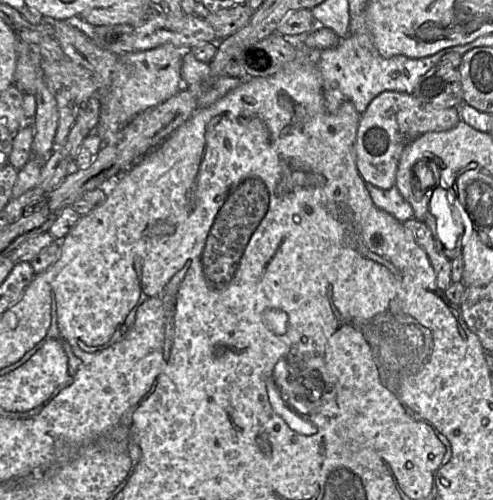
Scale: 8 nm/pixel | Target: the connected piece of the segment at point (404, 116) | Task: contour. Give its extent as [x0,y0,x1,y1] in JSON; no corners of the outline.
[356,91,461,189]

